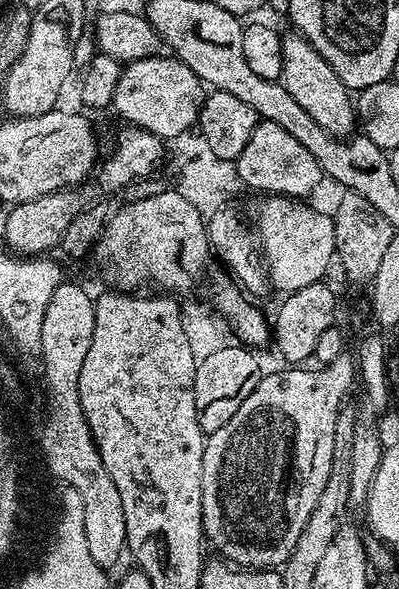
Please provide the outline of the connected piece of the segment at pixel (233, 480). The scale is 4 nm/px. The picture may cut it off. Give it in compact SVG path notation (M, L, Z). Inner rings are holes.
M340 363L332 368L315 367L316 369L284 367L288 369L280 369L277 373L265 372L261 376L258 387L254 387L254 391L250 391L250 399L246 399L246 403L242 403L242 407L238 407L238 411L234 411L234 415L230 415L230 420L222 423L222 427L218 427L218 431L207 434L204 454L202 455L202 523L204 524L207 544L211 548L213 545L220 552L217 554L223 560L237 567L272 571L283 566L284 560L290 555L290 551L294 551L294 543L298 543L298 535L302 535L302 527L306 523L310 511L314 511L314 503L318 499L318 495L322 495L322 485L326 483L326 479L330 479L330 462L334 459L334 419L338 419L338 411L340 404L346 399L347 393L344 392L347 391L348 384L351 383L352 379L354 381L353 366L344 364ZM292 457L305 457L308 462L304 466L296 465L296 461ZM299 481L308 485L301 497Z

